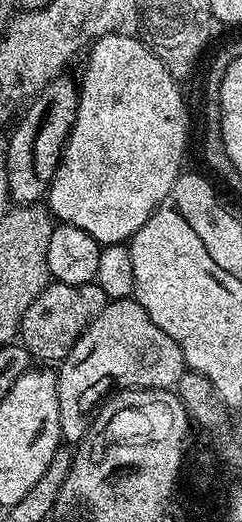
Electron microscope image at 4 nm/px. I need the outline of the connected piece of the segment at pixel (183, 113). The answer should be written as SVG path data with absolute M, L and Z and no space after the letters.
M101 34L92 41L88 49L89 57L85 60L85 69L79 75L79 95L77 98L77 117L73 123L73 129L69 139L65 141L65 149L61 151L61 161L53 175L53 181L49 183L47 193L47 207L60 223L79 226L79 230L87 230L91 238L104 246L107 244L125 244L132 240L133 235L141 229L143 222L151 218L151 214L167 198L167 190L175 186L177 177L183 171L181 163L185 160L185 143L189 140L189 112L185 109L185 100L181 97L182 85L174 80L173 75L163 66L163 62L154 54L144 39L137 36L124 36L123 34Z

